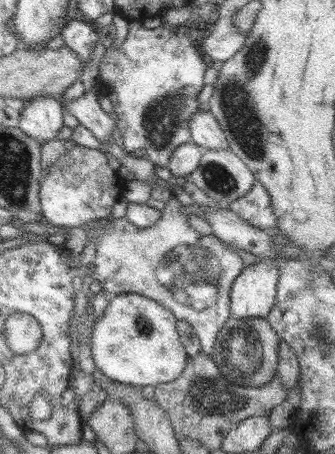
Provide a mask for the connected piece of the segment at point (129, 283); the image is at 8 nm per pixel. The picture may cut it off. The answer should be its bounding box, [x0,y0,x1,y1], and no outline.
[86,197,243,356]

